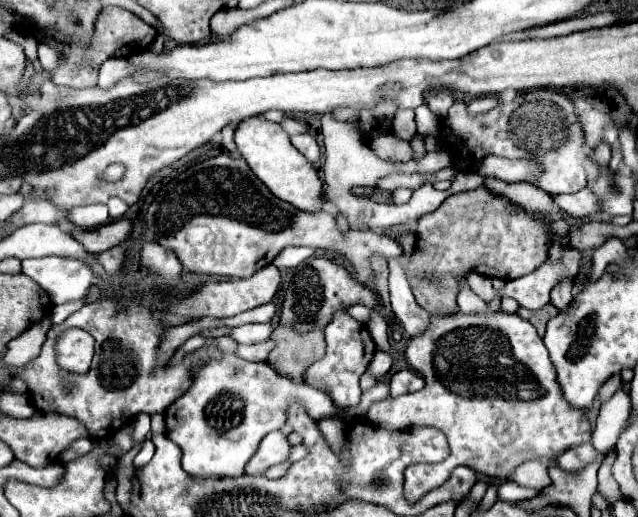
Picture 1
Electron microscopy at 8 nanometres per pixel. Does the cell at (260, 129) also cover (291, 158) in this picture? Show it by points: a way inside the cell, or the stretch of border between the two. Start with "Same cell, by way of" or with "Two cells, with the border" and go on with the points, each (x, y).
Same cell, by way of (274, 146)

